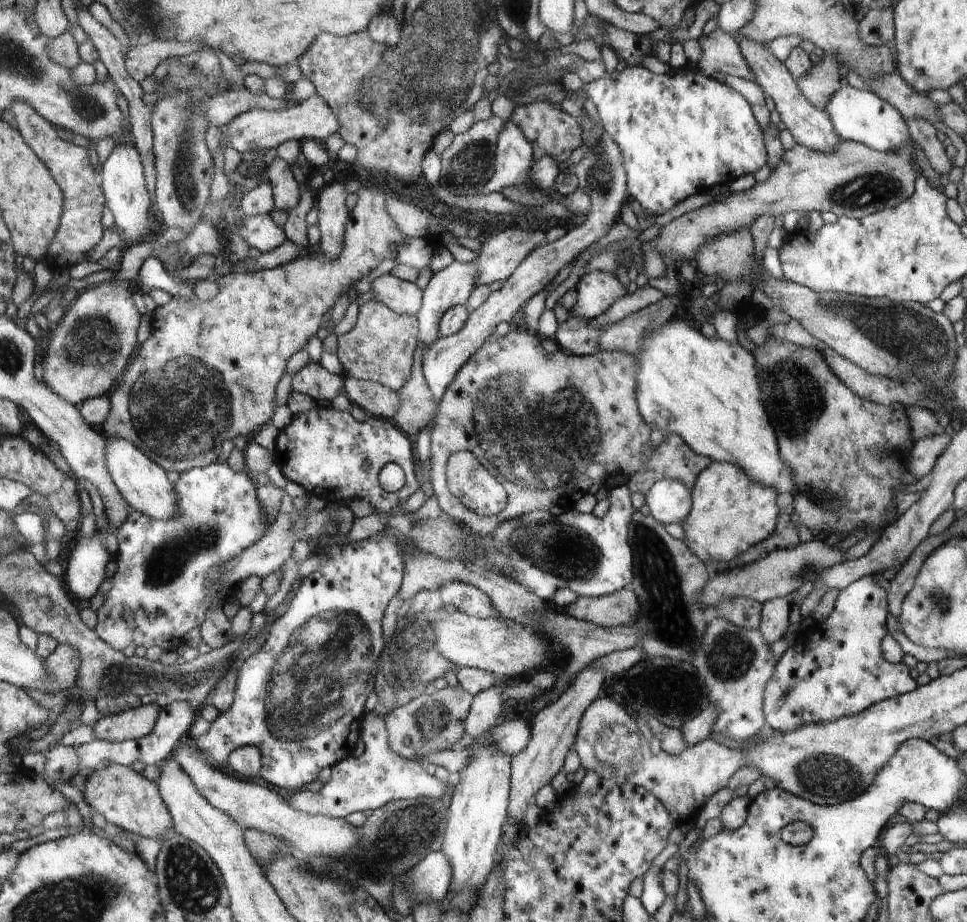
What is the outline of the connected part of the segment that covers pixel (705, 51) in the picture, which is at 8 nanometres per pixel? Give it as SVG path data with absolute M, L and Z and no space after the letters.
M720 28L698 39L702 48L702 59L698 68L708 77L716 73L731 75L748 81L754 81L755 77L748 60L742 55L740 44L734 35L730 35Z

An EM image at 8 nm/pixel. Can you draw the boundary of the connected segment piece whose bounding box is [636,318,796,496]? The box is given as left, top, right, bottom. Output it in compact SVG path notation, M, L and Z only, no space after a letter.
M672 318L662 329L654 331L643 344L641 354L636 357L638 364L637 382L638 388L636 391L637 406L641 414L641 418L645 420L650 428L654 428L668 435L676 434L680 439L698 455L707 457L710 460L719 462L732 462L738 464L755 482L765 486L772 486L779 494L791 493L792 496L796 493L796 475L789 470L788 464L782 460L779 452L779 446L776 438L776 432L773 430L772 424L767 418L767 413L764 411L764 406L760 401L760 390L757 382L757 360L751 356L751 353L743 348L739 343L729 344L724 340L717 338L706 338L704 334L700 334L700 329L690 326L684 318Z

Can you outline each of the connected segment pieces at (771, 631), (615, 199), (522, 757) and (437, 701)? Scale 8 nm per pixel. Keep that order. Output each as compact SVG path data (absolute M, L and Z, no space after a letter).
M777 597L763 604L759 630L766 643L772 645L791 629L789 623L791 607L784 597Z
M603 130L598 147L594 151L588 151L581 162L570 166L569 169L578 177L580 181L578 187L592 202L588 220L581 226L568 231L563 238L552 243L540 244L538 248L534 248L518 270L504 281L504 286L492 293L482 306L478 306L472 314L469 314L466 325L457 334L448 337L440 336L433 345L428 346L422 360L422 369L436 405L441 402L443 393L448 389L460 368L483 346L487 338L495 332L497 326L504 321L512 322L515 313L536 293L546 288L566 264L574 260L588 246L606 236L611 227L619 221L621 208L630 202L620 150Z
M582 670L555 702L541 709L531 720L529 744L510 760L511 790L508 812L520 826L523 824L527 804L534 803L536 794L562 771L566 756L573 749L583 713L598 696L603 695L603 683L606 679L607 674L604 671Z
M460 684L414 698L410 705L394 710L384 720L390 748L404 759L422 763L431 753L451 749L464 734L464 720L469 716L470 704L473 704L473 695Z

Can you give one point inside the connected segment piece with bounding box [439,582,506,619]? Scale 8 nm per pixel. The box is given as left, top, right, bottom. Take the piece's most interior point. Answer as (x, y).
(463, 597)

